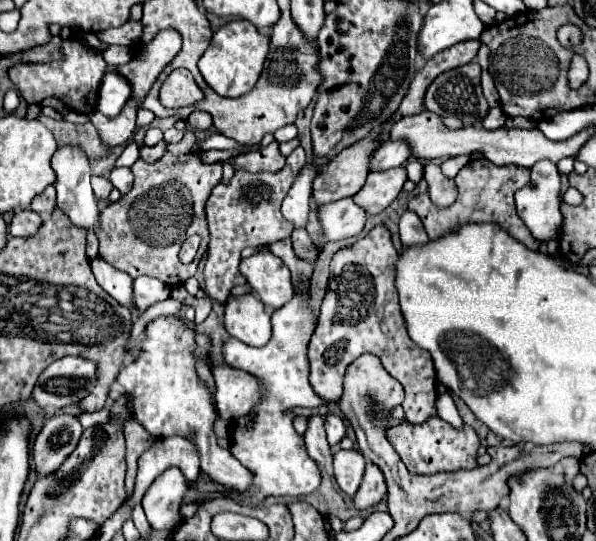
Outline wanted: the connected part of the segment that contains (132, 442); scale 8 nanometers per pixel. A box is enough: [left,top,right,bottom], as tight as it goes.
[124,419,154,498]

